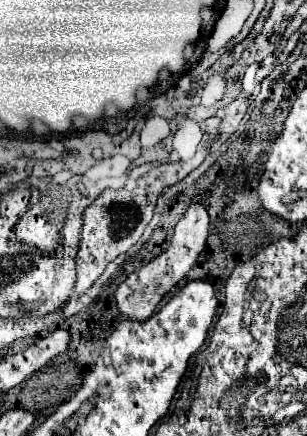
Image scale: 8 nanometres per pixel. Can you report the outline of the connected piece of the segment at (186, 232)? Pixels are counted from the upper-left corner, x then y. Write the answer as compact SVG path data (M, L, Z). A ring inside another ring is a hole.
M199 203L189 205L187 213L183 215L183 219L177 223L175 227L175 235L173 241L169 245L169 249L165 253L161 253L157 259L153 259L151 263L147 263L145 267L141 267L139 271L131 273L117 289L115 299L117 299L117 307L123 315L127 315L129 319L135 321L145 321L149 315L153 315L155 307L159 305L159 301L189 273L189 269L195 265L199 253L205 249L205 241L207 241L207 233L209 233L209 215L207 209Z

